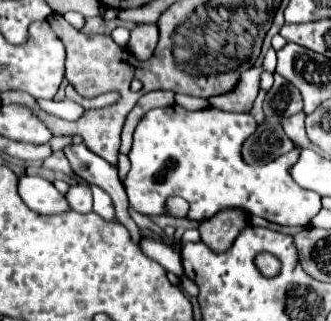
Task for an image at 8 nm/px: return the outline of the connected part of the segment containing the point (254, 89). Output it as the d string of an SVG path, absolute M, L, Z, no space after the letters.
M253 66L243 71L239 84L229 94L213 96L209 98L213 108L225 110L225 112L251 112L255 96L259 92L261 73L265 70L263 66Z

